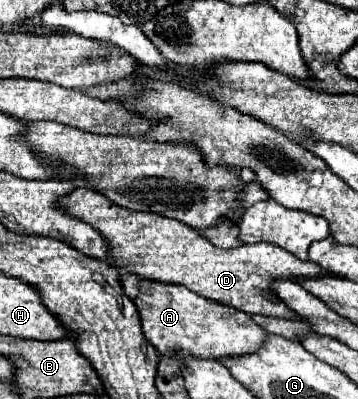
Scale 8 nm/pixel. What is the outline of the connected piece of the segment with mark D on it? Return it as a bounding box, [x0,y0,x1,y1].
[63,188,335,320]

